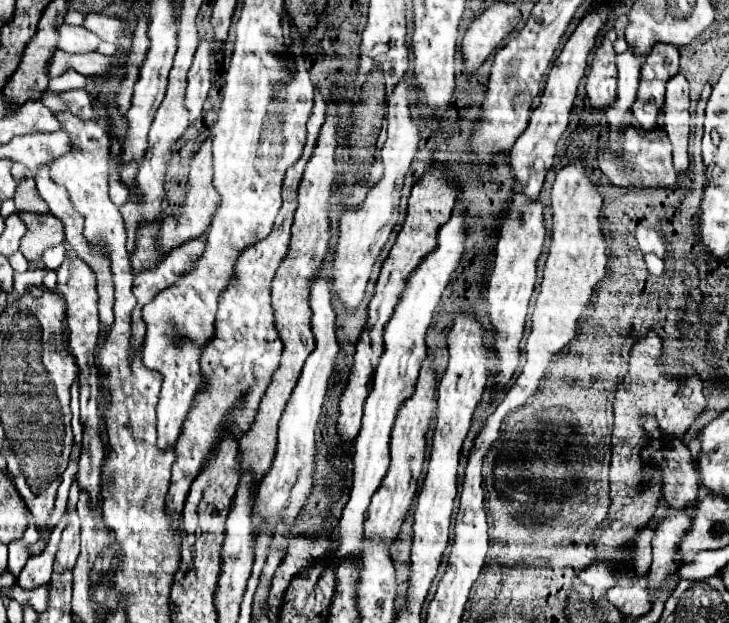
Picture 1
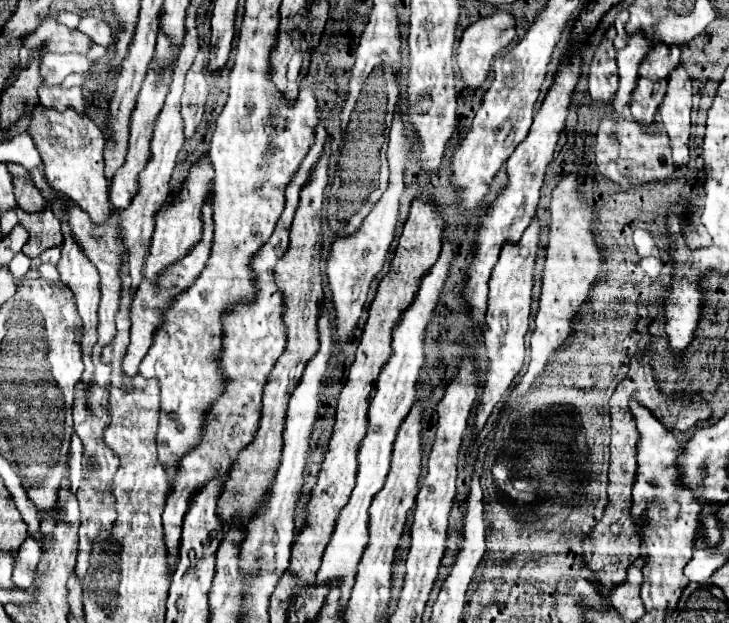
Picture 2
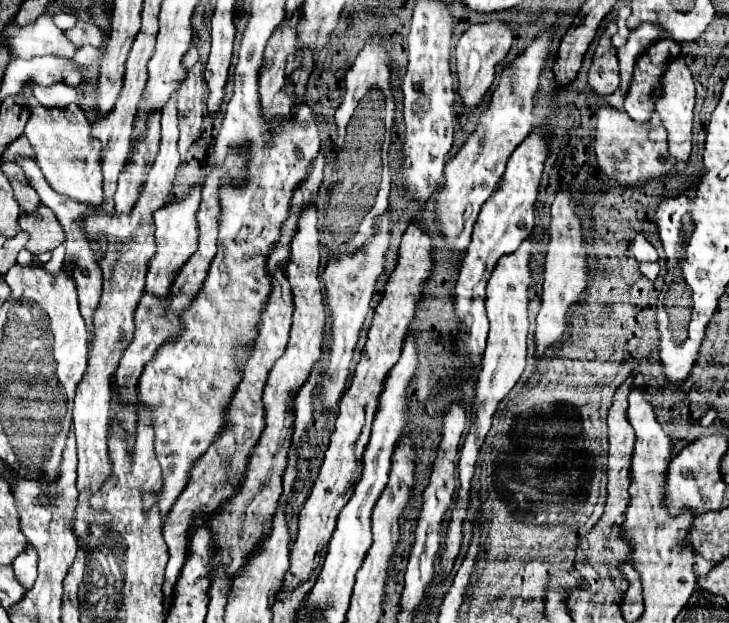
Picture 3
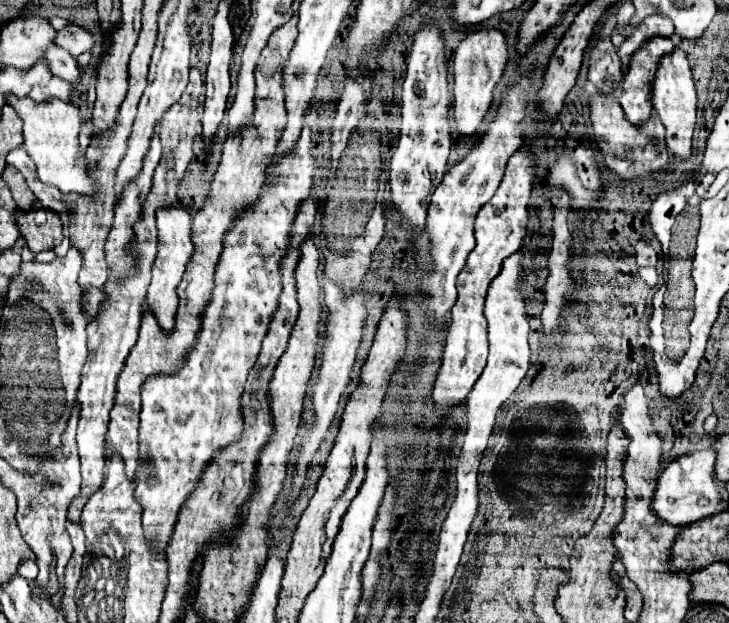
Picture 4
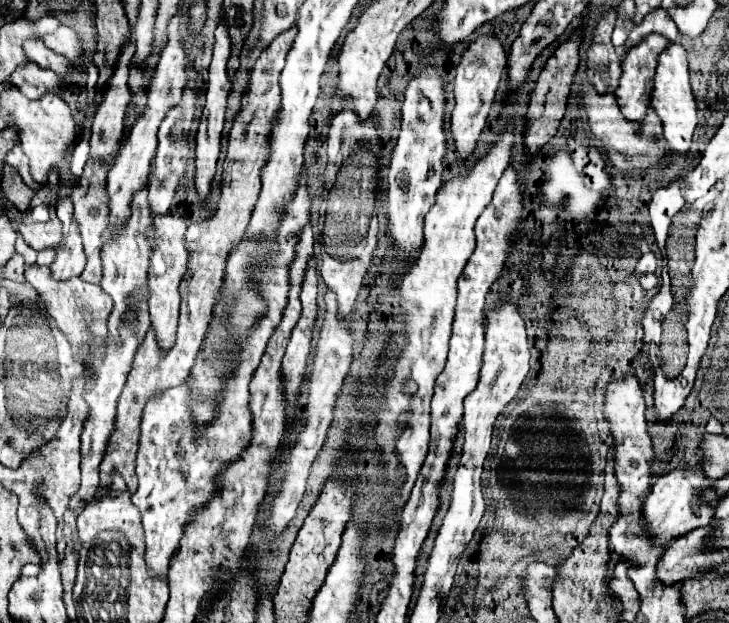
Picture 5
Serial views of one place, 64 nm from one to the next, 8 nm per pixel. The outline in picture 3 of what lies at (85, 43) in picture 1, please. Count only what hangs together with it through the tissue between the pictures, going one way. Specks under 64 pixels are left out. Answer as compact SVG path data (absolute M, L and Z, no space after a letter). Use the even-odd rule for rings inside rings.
M42 14L36 22L22 28L8 24L2 38L8 42L12 56L26 60L44 54L72 58L78 52L78 46L52 22L52 16L48 14Z

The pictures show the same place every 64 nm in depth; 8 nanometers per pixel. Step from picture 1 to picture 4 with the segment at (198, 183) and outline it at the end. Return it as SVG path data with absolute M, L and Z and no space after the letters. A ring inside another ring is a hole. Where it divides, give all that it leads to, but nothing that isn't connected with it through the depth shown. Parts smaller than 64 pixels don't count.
M168 206L156 210L156 226L158 226L158 254L152 266L152 282L148 286L148 306L154 312L158 324L164 330L174 328L174 314L178 306L178 296L176 296L176 286L182 280L184 266L190 260L194 252L192 244L192 208L188 206Z

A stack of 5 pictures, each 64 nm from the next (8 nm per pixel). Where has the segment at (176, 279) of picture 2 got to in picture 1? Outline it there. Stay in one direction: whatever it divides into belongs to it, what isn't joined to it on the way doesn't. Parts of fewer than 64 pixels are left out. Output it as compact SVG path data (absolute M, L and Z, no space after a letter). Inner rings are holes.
M196 238L190 240L188 244L182 244L180 248L176 248L176 252L170 252L162 264L158 268L146 270L146 272L138 272L134 276L134 296L138 298L138 304L134 308L132 314L132 334L134 334L134 344L142 344L144 340L144 320L142 320L142 308L144 304L148 304L158 290L170 286L176 282L176 278L180 276L180 272L186 272L192 268L192 262L204 252L204 240Z

